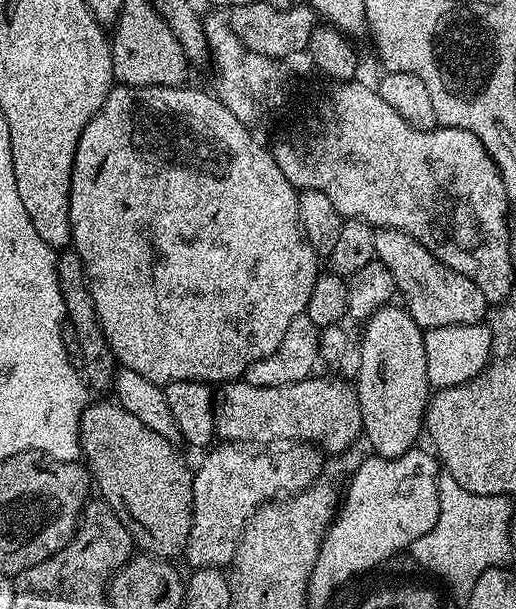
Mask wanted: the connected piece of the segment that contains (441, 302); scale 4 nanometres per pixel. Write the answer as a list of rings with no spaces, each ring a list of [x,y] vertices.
[[[377,227],[374,228],[373,234],[374,258],[381,261],[390,271],[404,308],[409,310],[411,319],[415,319],[420,329],[424,331],[435,327],[476,325],[486,320],[487,302],[483,291],[479,291],[477,285],[467,279],[467,275],[459,275],[459,271],[447,267],[434,253],[427,251],[427,247],[423,247],[402,229]]]

